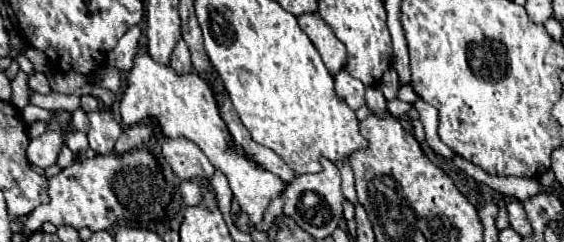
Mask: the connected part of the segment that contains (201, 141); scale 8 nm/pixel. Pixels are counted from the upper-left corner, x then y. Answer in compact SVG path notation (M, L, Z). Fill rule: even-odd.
M138 53L134 57L132 69L126 81L128 85L120 101L122 121L126 125L136 125L152 117L158 121L166 137L188 137L190 141L194 141L210 159L210 163L228 177L230 189L238 199L240 209L250 215L250 225L260 223L270 199L274 199L278 193L284 191L284 181L274 173L258 167L254 161L250 161L242 149L230 147L230 141L228 141L230 133L226 129L226 123L220 117L216 99L208 83L196 73L178 75L170 65L156 63L148 53Z

